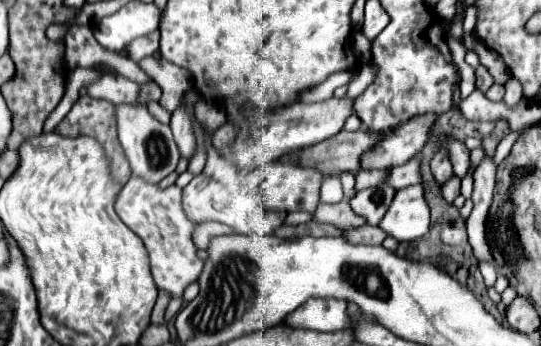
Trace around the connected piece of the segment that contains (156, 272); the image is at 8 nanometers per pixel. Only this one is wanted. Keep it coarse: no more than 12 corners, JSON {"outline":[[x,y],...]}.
{"outline":[[132,175],[116,213],[144,241],[156,289],[204,267],[182,189]]}

